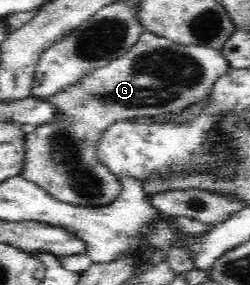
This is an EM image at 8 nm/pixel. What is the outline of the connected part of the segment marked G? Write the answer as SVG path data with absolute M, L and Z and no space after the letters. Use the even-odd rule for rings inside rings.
M146 30L145 33L142 35L142 38L140 39L140 41L138 41L137 45L134 45L134 47L130 48L128 52L123 53L123 55L121 57L115 58L114 61L112 61L109 65L100 67L98 69L94 69L94 71L90 71L90 73L88 73L87 75L84 75L84 77L80 77L73 84L66 85L66 87L64 87L64 89L60 89L58 91L58 93L52 93L50 95L50 97L34 98L34 96L31 95L31 97L33 97L33 99L37 99L37 101L40 102L40 104L50 106L50 109L52 109L52 114L51 114L51 118L48 121L42 122L40 125L37 125L33 132L25 134L25 163L24 163L22 172L20 174L21 177L26 179L27 181L34 182L34 183L40 185L40 187L42 187L42 188L44 188L44 190L48 191L48 193L50 193L50 195L52 195L52 196L54 196L54 197L56 197L62 201L68 201L68 203L74 203L74 204L80 204L80 205L106 205L106 204L109 204L112 200L115 200L120 195L120 193L122 193L123 181L122 181L121 176L115 175L110 170L110 167L103 161L103 157L101 156L100 145L101 145L102 137L105 137L105 135L106 135L106 131L108 131L108 129L110 129L110 127L112 127L112 125L114 125L115 123L118 123L119 121L127 120L127 119L130 119L133 117L160 116L160 115L163 116L163 115L170 114L170 113L176 113L176 112L184 111L184 109L188 110L188 107L192 107L192 105L194 105L195 103L198 103L200 101L200 99L202 99L203 97L206 97L206 94L208 93L208 91L210 91L211 83L216 81L219 77L222 77L222 74L224 73L224 71L226 71L226 69L228 69L228 66L227 66L226 60L224 60L224 57L222 56L221 48L212 48L212 47L204 46L204 45L180 45L177 42L174 42L174 41L171 41L170 39L167 39L166 37L161 37L160 35L157 35L156 33L152 33L151 31Z

